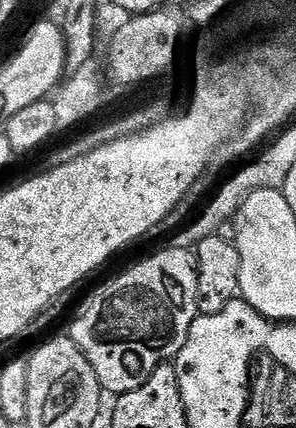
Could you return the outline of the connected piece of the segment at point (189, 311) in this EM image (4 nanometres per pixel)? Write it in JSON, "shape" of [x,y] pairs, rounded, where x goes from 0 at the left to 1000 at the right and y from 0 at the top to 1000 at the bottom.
{"shape":[[[601,575],[524,589],[500,607],[419,631],[405,645],[348,664],[294,701],[267,741],[240,757],[233,783],[247,801],[301,836],[301,855],[328,874],[351,918],[412,921],[476,902],[544,853],[588,843],[611,808],[625,808],[645,757],[666,736],[666,636],[655,596]]]}

